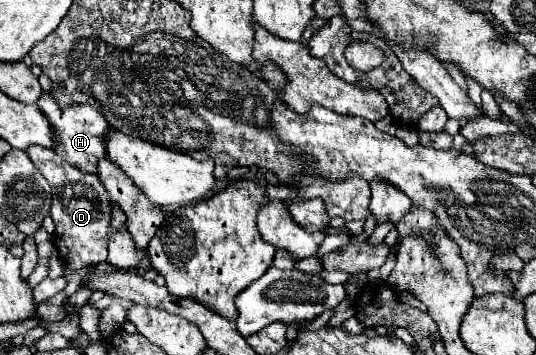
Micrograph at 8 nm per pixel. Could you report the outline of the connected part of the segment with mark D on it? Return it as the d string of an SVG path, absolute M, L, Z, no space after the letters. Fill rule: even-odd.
M33 145L27 149L29 159L37 165L37 169L45 175L45 179L53 187L53 203L51 203L51 217L57 225L53 243L67 263L69 269L83 269L91 263L101 263L107 259L107 243L111 237L111 209L115 201L107 195L105 187L101 185L99 177L95 173L85 173L61 157L57 159L57 153L53 149L45 149L39 145Z

